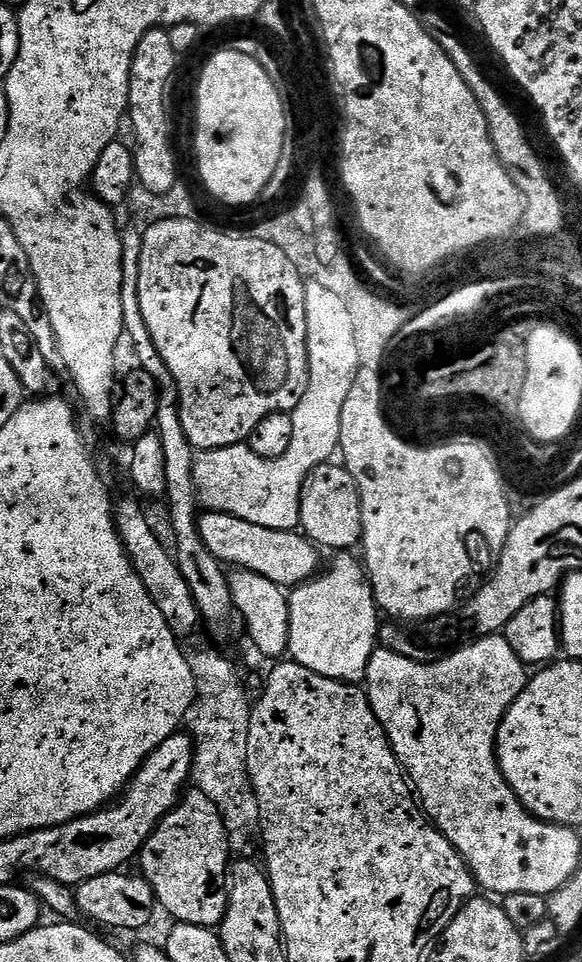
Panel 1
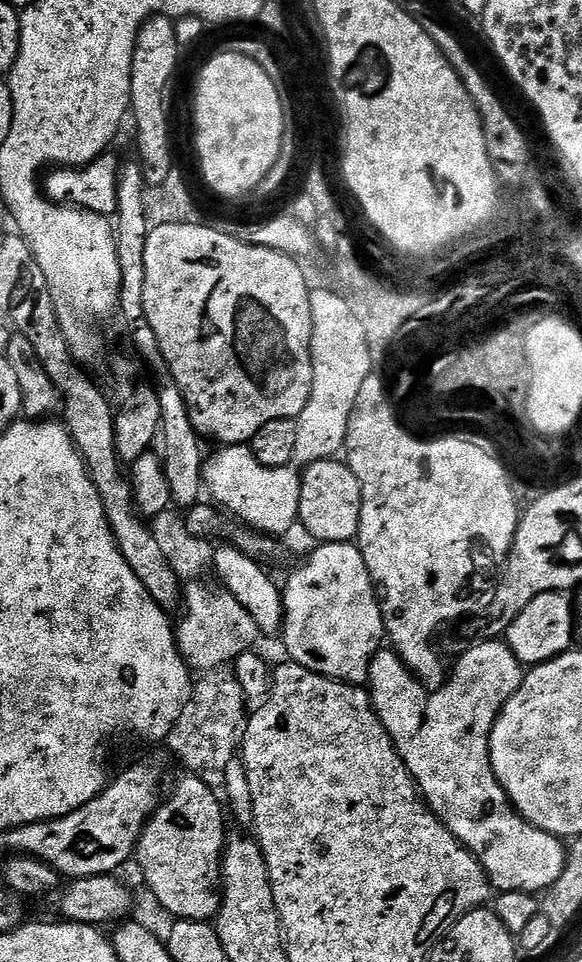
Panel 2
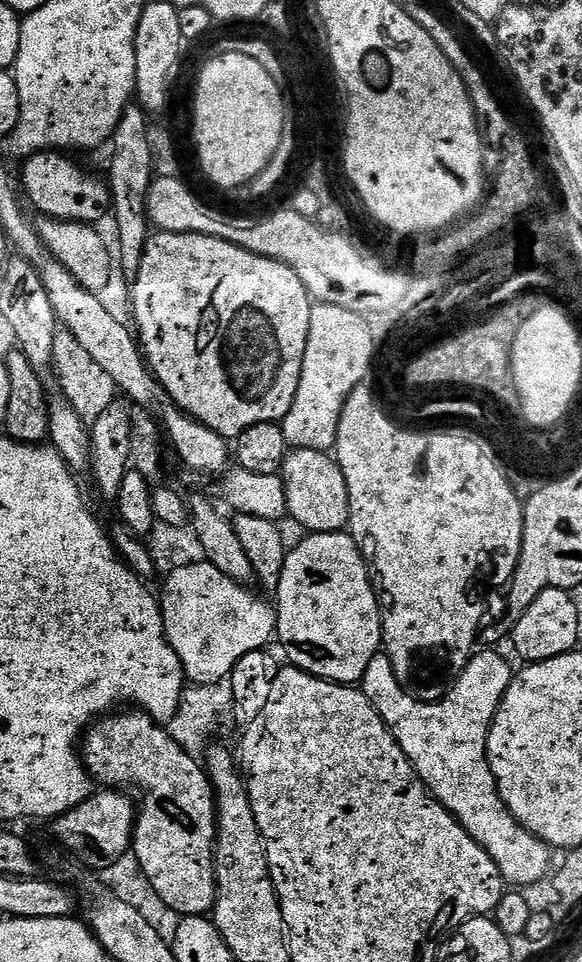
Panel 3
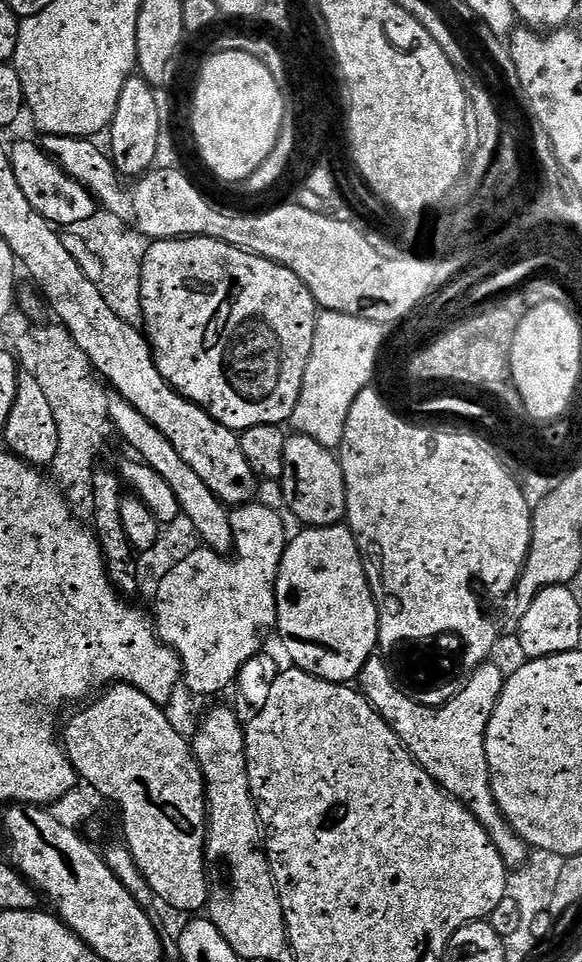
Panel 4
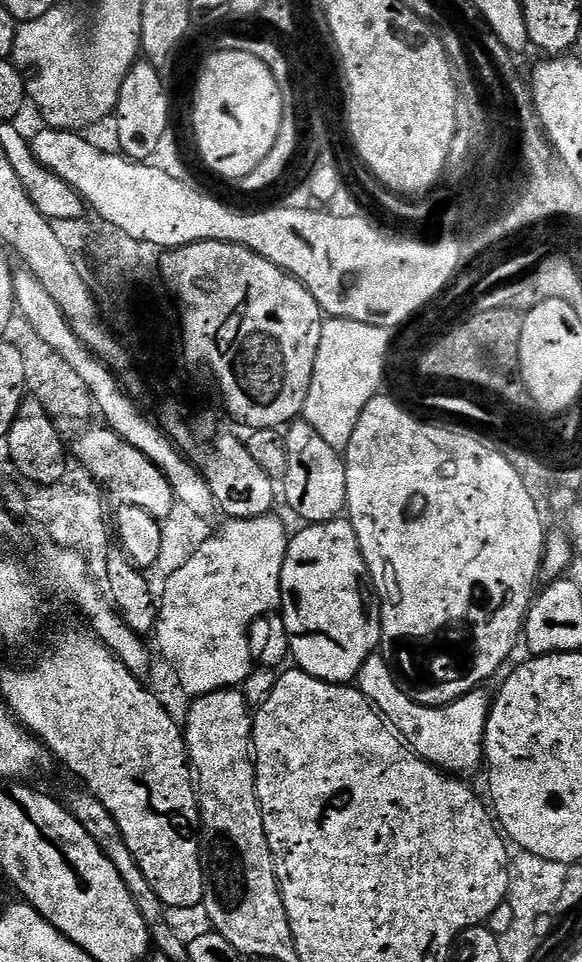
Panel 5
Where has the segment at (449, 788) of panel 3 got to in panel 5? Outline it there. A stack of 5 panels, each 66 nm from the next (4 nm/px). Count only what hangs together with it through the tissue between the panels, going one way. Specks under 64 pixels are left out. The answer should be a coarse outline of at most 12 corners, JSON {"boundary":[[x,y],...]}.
{"boundary":[[373,654],[358,687],[445,774],[481,767],[489,697],[416,704]]}

